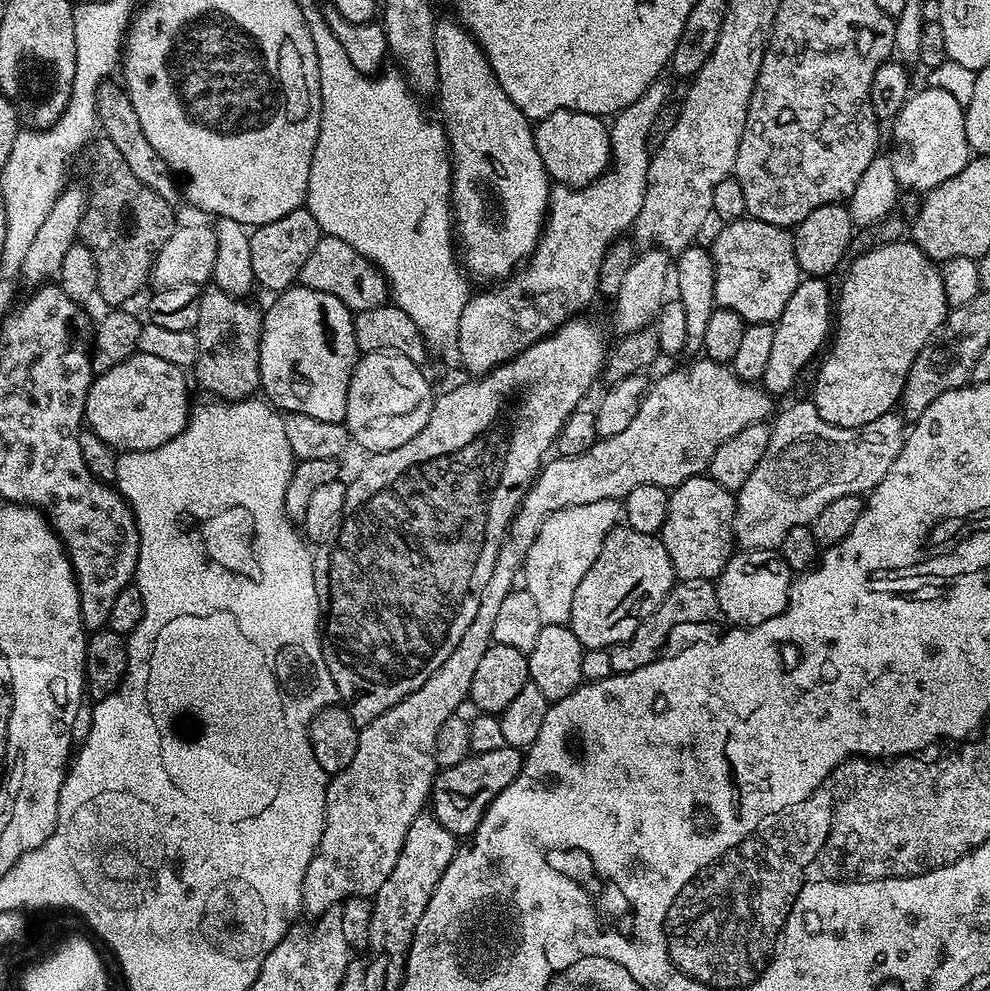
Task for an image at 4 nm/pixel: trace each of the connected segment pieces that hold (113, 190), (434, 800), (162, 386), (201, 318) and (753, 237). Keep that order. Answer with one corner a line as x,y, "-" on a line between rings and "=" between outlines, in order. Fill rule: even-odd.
106,138
101,139
100,153
88,168
86,191
91,200
80,223
79,239
92,249
96,259
96,291
108,306
127,305
124,303
138,295
144,283
149,283
156,255
178,226
173,205
154,194
150,186
138,182
118,146
=
503,747
498,750
486,750
470,754
458,766
441,768
437,771
436,779
432,782
430,811
433,816
450,830
457,838
468,838
475,833
478,822
486,814
490,802
518,778
524,765
525,753
518,748
=
133,352
126,362
118,362
93,379
84,407
87,427
113,449
125,452
145,452
170,442
182,434
190,415
188,380
184,376
185,369
170,366
162,358
=
208,286
200,293
198,322
194,329
198,338
198,358
194,365
196,380
209,397
218,400
247,400
261,391
260,387
260,329
262,327
261,309
247,304
247,299
231,296
226,290
=
730,220
710,243
716,271
714,294
721,308
738,314
748,324
771,324
780,319
802,273
794,254
793,233
761,220

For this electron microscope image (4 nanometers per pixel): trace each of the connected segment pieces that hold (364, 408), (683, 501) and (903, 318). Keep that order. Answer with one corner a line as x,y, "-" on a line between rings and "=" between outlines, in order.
378,350
377,352
365,352
356,361
356,369
350,378
350,390
346,396
346,414
343,425
348,429
348,435
353,445
361,444
365,453
389,452
398,446
406,446
414,434
426,426
430,418
434,391
432,384
424,377
425,369
421,365
410,362
406,354
=
695,476
678,487
671,489
668,498
668,513
662,530
658,533
660,541
666,546
666,554
670,554
672,569
680,580
710,580
715,581
726,562
734,555
734,537
732,535
732,519
736,513
736,498
727,492
711,476
=
914,243
887,244
855,257
851,263
847,265
848,277
840,292
838,288
838,303
834,308
834,335
830,340
832,353
823,357
816,379
818,395
814,400
820,417
839,428
866,426
874,422
874,418
882,418
882,414
893,411
901,403
910,366
934,334
943,327
950,311
946,290
942,290
937,261
930,259

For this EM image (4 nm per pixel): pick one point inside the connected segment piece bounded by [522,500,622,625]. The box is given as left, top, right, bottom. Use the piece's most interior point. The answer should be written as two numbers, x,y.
569,539

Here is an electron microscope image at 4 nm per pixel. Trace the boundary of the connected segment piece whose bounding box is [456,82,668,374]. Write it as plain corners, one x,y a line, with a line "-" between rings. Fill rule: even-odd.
657,82
647,88
642,94
642,98
638,98
638,102
634,102
630,106
626,106
623,112
616,113
610,124
610,135
612,138
612,162
608,171
600,175
599,180
595,180
592,184
586,184
582,188
570,188
566,184
556,184
548,194
548,214
544,222
544,230
540,233
540,241
536,243
536,249
532,251
526,263
519,270
512,273
503,282
497,283
489,292
480,292
469,295
466,306
462,310
462,318
458,318
458,350
460,351
459,363
464,364
464,368
468,374
483,374
491,372
493,368
504,364
508,360
513,360
519,352
525,352
531,344
543,340
545,336
549,336
551,332
555,332
561,324
573,319
577,314
585,311
584,307
591,302
592,299
597,299
598,289
600,287
600,279
598,278
598,270
602,266
602,258
606,254
606,250
610,245
625,235
624,232
635,225
638,214
642,210
642,202
646,198
646,182
648,181
648,161
650,152
648,148
648,131
652,128
652,123
656,120
656,115
664,108
664,103
668,100
668,88
664,82

